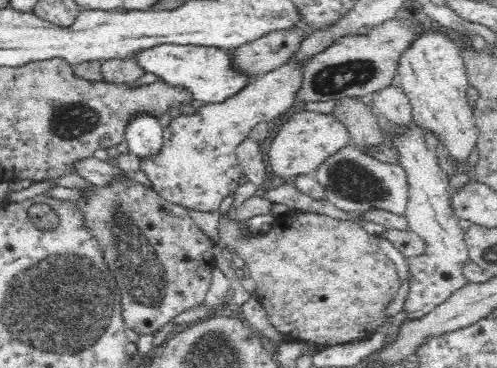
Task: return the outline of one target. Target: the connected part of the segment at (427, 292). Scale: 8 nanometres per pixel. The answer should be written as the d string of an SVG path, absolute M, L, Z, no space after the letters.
M412 122L409 128L402 128L400 133L385 137L385 140L400 154L400 165L406 171L410 184L404 215L407 226L425 244L422 255L408 260L408 294L403 306L408 315L407 323L426 318L431 310L470 283L463 273L464 266L471 261L470 251L462 228L457 224L447 173L438 164L438 137Z

